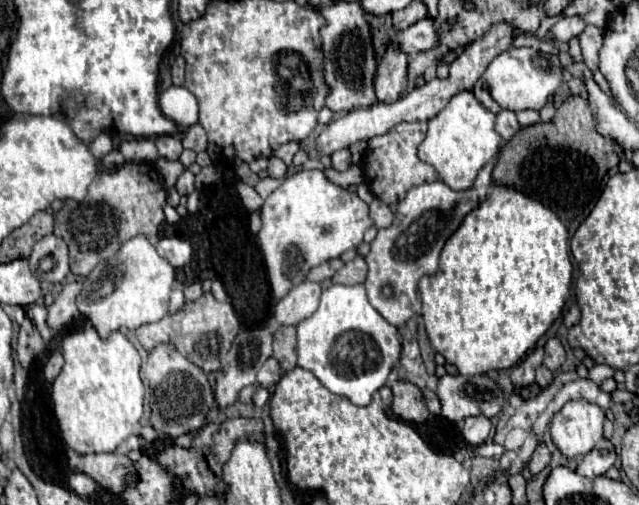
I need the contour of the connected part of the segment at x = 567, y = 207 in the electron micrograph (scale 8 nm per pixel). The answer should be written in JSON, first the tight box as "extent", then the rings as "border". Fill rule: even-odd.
{"extent":[493,96,623,234],"border":[[[569,96],[557,108],[551,122],[525,126],[519,130],[519,134],[505,142],[493,170],[493,178],[499,184],[515,186],[517,190],[521,188],[531,198],[555,210],[573,234],[593,210],[597,198],[601,196],[605,174],[609,168],[619,164],[621,156],[623,148],[615,140],[605,138],[595,130],[595,118],[587,100],[581,96]],[[583,140],[587,140],[587,156]]]}

